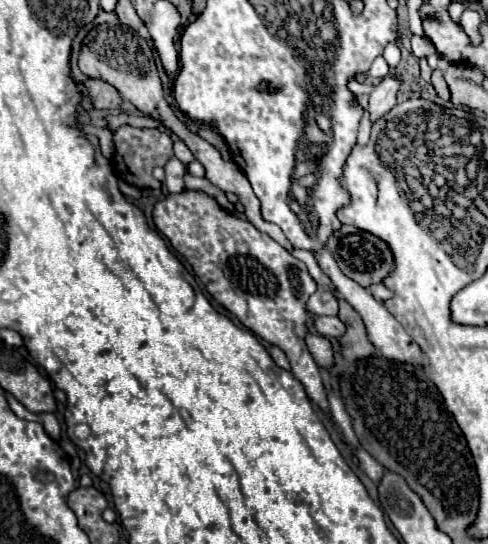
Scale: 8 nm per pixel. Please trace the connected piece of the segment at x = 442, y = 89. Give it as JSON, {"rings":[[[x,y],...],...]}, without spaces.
{"rings":[[[439,70],[433,72],[433,76],[431,76],[431,84],[433,84],[433,88],[435,88],[435,92],[437,92],[439,98],[449,100],[449,88],[447,88],[447,84],[445,84],[445,80],[443,80],[443,74],[441,74]]]}

